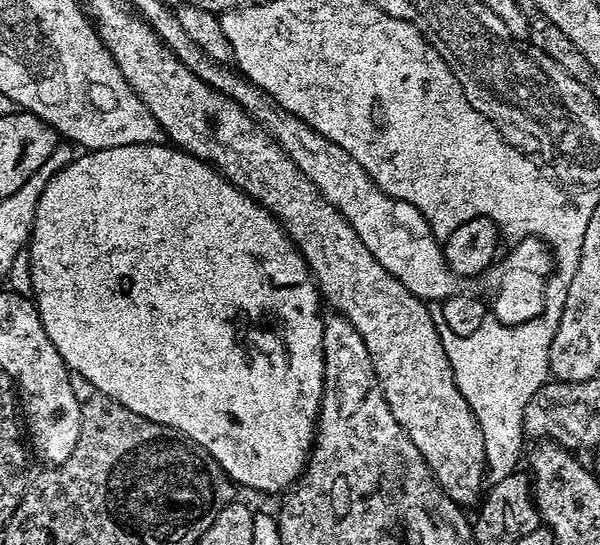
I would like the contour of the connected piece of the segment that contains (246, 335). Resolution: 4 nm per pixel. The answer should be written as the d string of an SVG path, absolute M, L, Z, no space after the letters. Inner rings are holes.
M152 143L86 151L47 182L38 200L33 227L28 233L28 236L30 235L29 280L33 283L32 299L36 303L42 324L51 342L55 344L65 360L66 367L74 373L77 371L84 383L100 386L103 397L111 398L110 401L122 404L127 410L165 420L163 426L173 426L175 430L183 430L183 434L189 434L194 442L205 447L221 464L225 475L238 485L246 484L247 487L258 488L261 492L279 491L280 493L288 489L304 469L311 445L315 440L315 429L310 426L309 420L305 420L305 416L301 416L301 420L297 420L297 416L289 420L289 412L285 412L285 408L289 408L289 404L285 404L289 396L281 396L281 384L285 384L283 361L273 350L271 336L249 329L242 322L241 314L255 310L253 296L261 296L261 288L269 272L278 270L310 272L309 267L305 264L225 264L227 259L225 252L231 250L225 241L227 234L223 222L225 215L222 214L218 203L241 201L241 191L229 183L212 163L199 159L192 152L170 146L168 143L165 143L166 145ZM277 404L281 404L281 412L285 412L285 416L277 416L277 412L269 412L269 408L277 408Z

